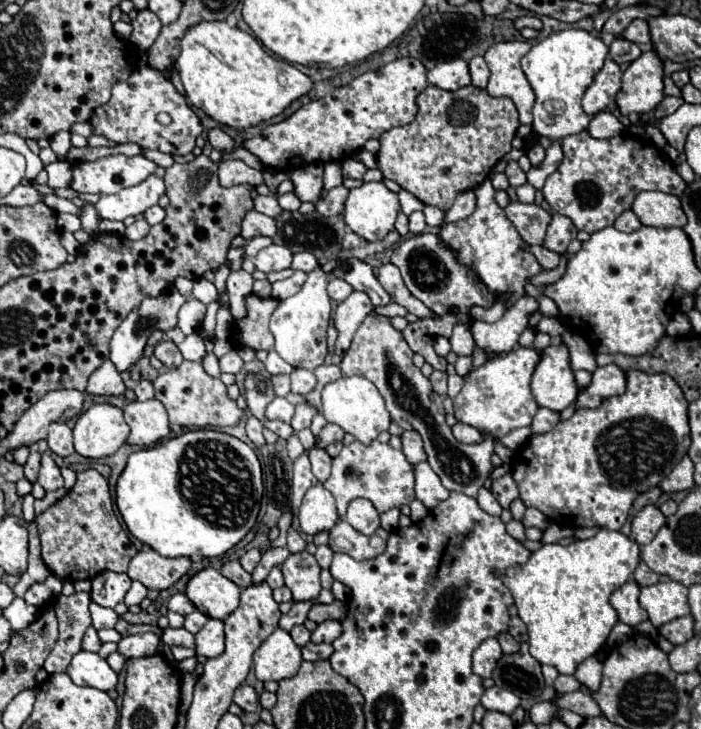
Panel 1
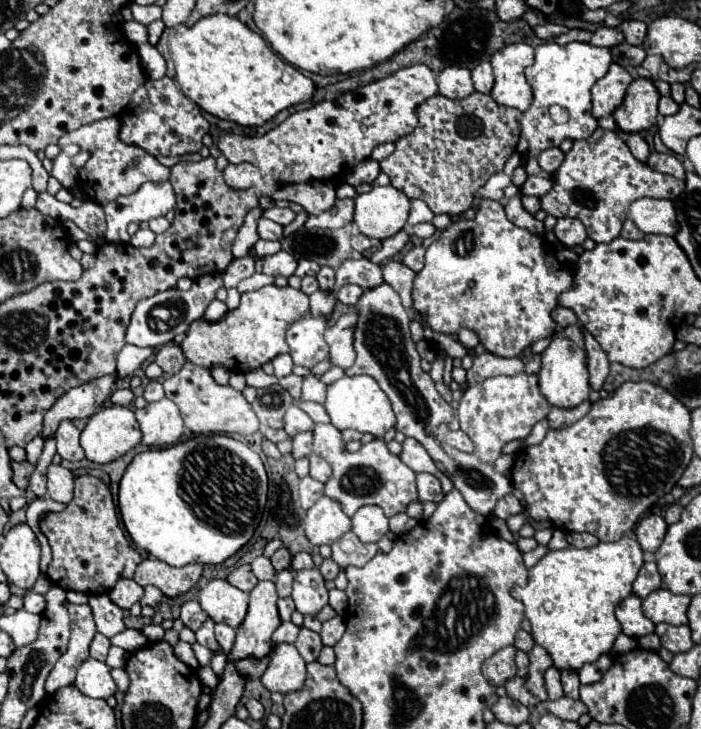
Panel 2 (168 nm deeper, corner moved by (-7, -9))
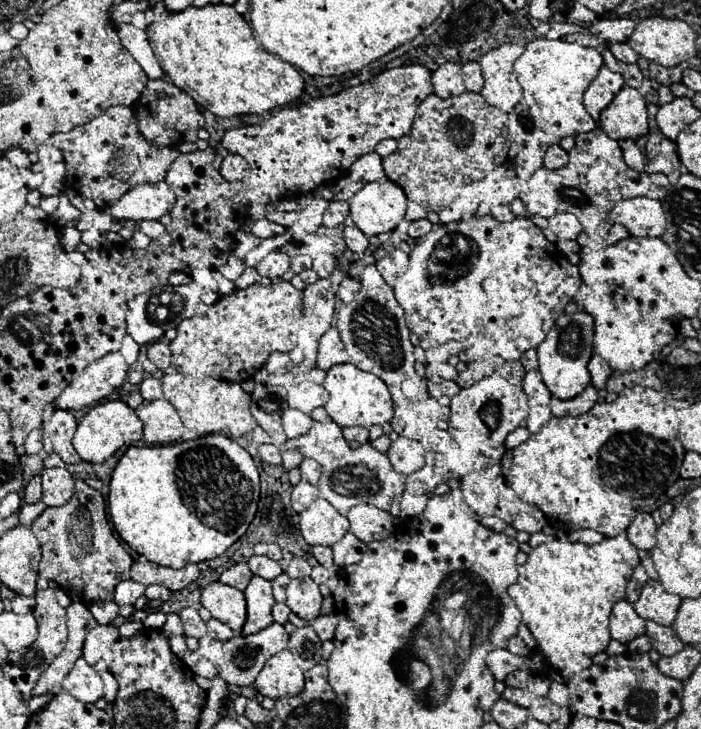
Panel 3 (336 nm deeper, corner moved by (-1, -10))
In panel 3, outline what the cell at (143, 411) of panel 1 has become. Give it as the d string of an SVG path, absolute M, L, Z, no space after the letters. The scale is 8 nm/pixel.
M159 398L155 402L143 402L135 412L145 426L143 440L147 444L165 444L179 438L183 424L167 400Z

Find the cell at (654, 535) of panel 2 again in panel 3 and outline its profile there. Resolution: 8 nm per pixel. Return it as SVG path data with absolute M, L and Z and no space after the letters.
M639 512L635 520L631 520L631 526L627 530L629 540L639 548L639 550L653 550L657 540L657 524L649 512Z

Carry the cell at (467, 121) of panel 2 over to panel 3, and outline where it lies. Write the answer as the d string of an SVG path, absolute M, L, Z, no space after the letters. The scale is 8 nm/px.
M463 92L445 100L431 94L419 104L413 130L399 140L399 148L393 154L383 158L383 170L411 202L417 202L427 212L441 212L455 200L461 184L483 180L487 170L501 166L507 160L509 148L507 114L491 108L481 94Z

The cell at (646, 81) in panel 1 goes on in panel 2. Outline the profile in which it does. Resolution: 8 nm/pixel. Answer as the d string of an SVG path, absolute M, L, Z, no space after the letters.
M637 77L627 89L625 101L613 113L617 125L625 133L637 133L653 127L657 123L657 103L661 95L655 83L647 77Z

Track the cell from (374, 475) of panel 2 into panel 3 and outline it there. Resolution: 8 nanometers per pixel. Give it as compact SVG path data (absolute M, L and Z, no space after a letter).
M313 422L311 430L291 440L293 448L297 448L303 456L313 458L323 468L323 476L319 480L319 496L325 498L337 512L345 514L357 504L373 504L381 510L391 508L391 498L403 494L403 476L391 468L391 462L385 454L377 452L369 442L359 448L351 448L347 440L341 436L341 428L335 422Z

